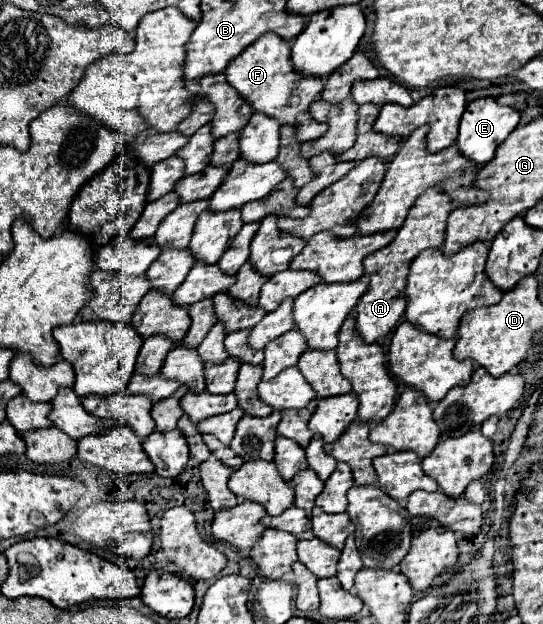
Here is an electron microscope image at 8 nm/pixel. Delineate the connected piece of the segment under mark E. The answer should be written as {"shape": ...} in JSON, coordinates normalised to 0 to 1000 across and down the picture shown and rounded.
{"shape":[[[878,157],[871,160],[849,189],[845,218],[842,218],[842,240],[875,263],[893,263],[908,253],[915,234],[948,208],[956,196],[956,179],[941,170],[919,170],[908,157]]]}

